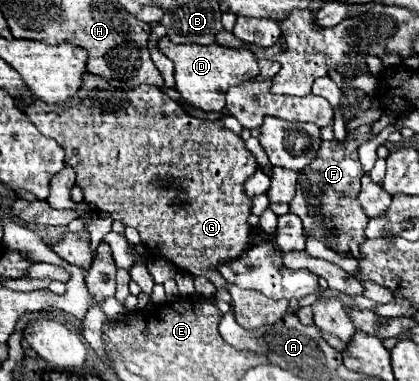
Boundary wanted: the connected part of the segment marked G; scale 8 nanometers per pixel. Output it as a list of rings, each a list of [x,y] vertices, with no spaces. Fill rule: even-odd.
[[[90,72],[84,74],[80,90],[74,94],[74,98],[72,98],[68,104],[46,104],[44,100],[38,100],[36,96],[28,96],[28,104],[24,104],[24,114],[28,116],[28,120],[30,120],[32,124],[38,126],[38,130],[40,130],[42,134],[46,134],[46,136],[58,140],[58,144],[66,150],[66,160],[64,160],[64,162],[66,162],[66,166],[72,166],[72,168],[74,168],[74,172],[76,172],[76,184],[78,184],[78,186],[82,188],[82,192],[84,192],[84,202],[88,202],[90,206],[94,206],[98,212],[108,212],[114,220],[122,222],[124,226],[136,228],[136,230],[140,232],[140,238],[142,238],[142,244],[144,244],[148,256],[158,256],[158,254],[160,254],[164,260],[172,262],[178,270],[188,272],[188,274],[192,274],[192,276],[206,276],[216,288],[228,290],[228,292],[232,294],[232,304],[234,304],[236,322],[238,322],[242,328],[246,328],[246,330],[256,330],[256,328],[274,324],[276,320],[280,320],[280,318],[288,312],[288,300],[270,300],[270,298],[266,298],[266,296],[264,296],[262,292],[258,292],[258,290],[238,288],[238,286],[234,286],[234,284],[228,284],[228,282],[222,278],[222,274],[218,272],[218,266],[220,266],[220,264],[224,264],[224,262],[228,262],[228,260],[236,260],[240,254],[244,254],[244,252],[250,250],[250,246],[252,246],[252,244],[250,244],[250,236],[252,236],[250,232],[252,232],[252,228],[250,228],[250,224],[248,224],[248,216],[252,214],[252,212],[250,212],[250,210],[252,210],[252,198],[246,194],[244,182],[258,170],[258,162],[256,162],[254,154],[246,148],[244,140],[242,140],[236,132],[224,128],[224,124],[220,124],[220,122],[216,122],[216,120],[210,122],[210,120],[198,120],[198,118],[188,116],[188,114],[180,108],[180,104],[176,104],[174,100],[170,100],[170,98],[168,98],[164,92],[160,92],[156,86],[146,86],[146,84],[142,84],[142,86],[128,86],[128,84],[124,84],[124,82],[114,82],[114,80],[106,80],[106,78],[102,78],[102,76],[94,76],[94,74],[90,74]],[[84,84],[106,84],[106,88],[86,88]]]

